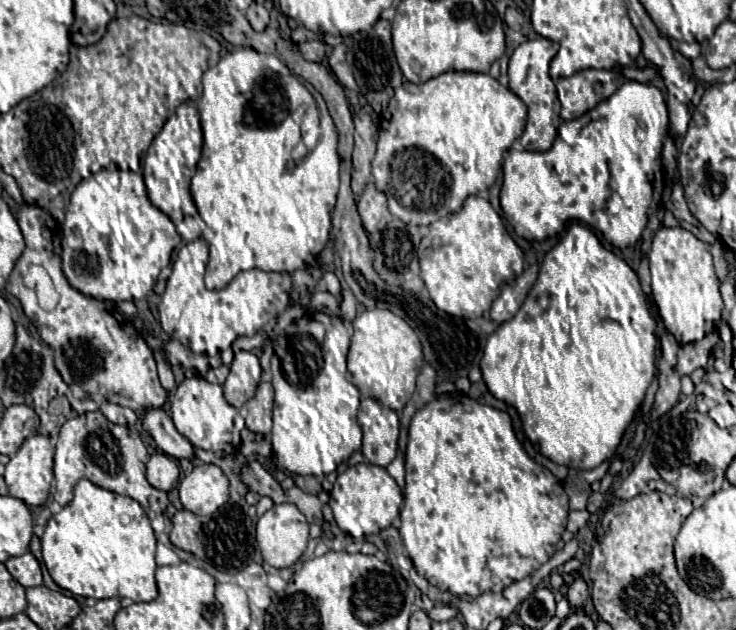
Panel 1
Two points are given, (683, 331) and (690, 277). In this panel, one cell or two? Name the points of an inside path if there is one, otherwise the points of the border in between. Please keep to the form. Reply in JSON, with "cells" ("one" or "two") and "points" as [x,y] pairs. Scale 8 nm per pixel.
{"cells":"one","points":[[684,304]]}

